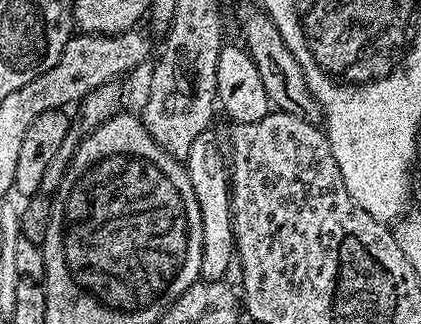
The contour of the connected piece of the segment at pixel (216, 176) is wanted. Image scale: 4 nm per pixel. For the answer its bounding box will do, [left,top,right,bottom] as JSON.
[183,133,235,282]

